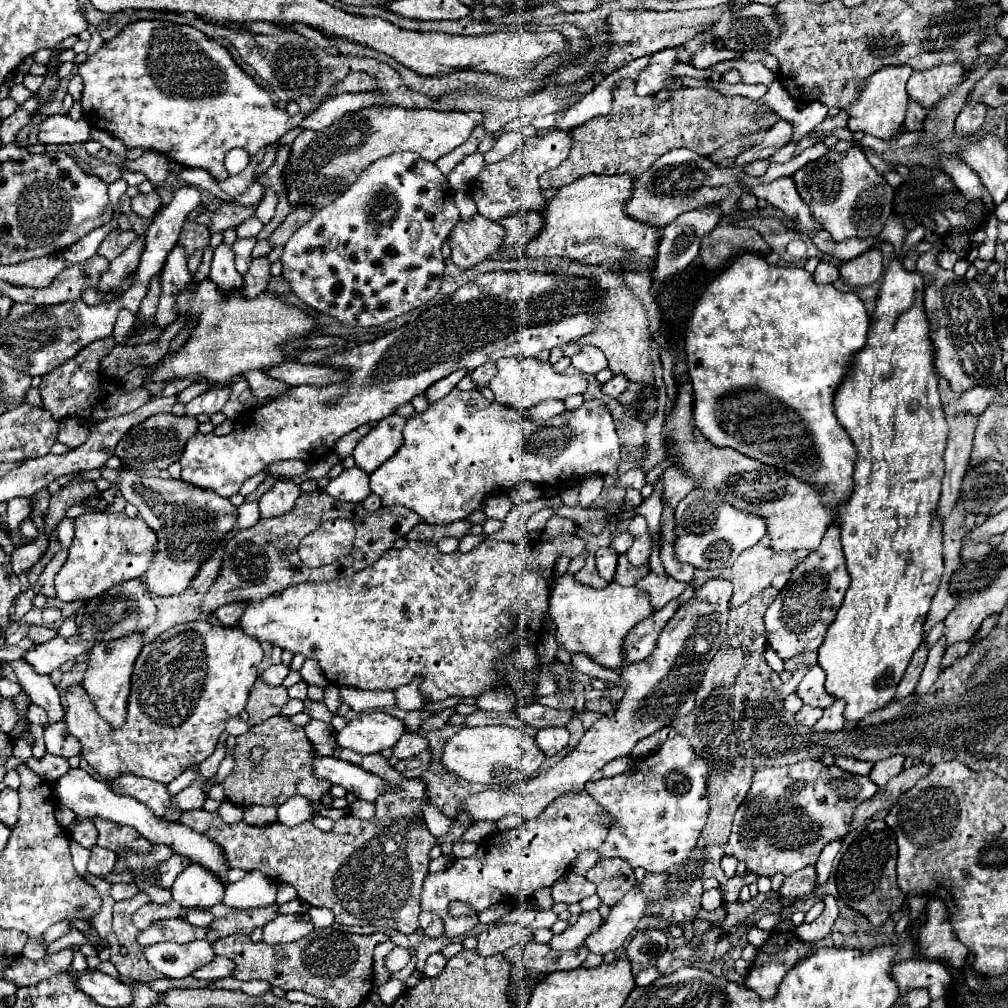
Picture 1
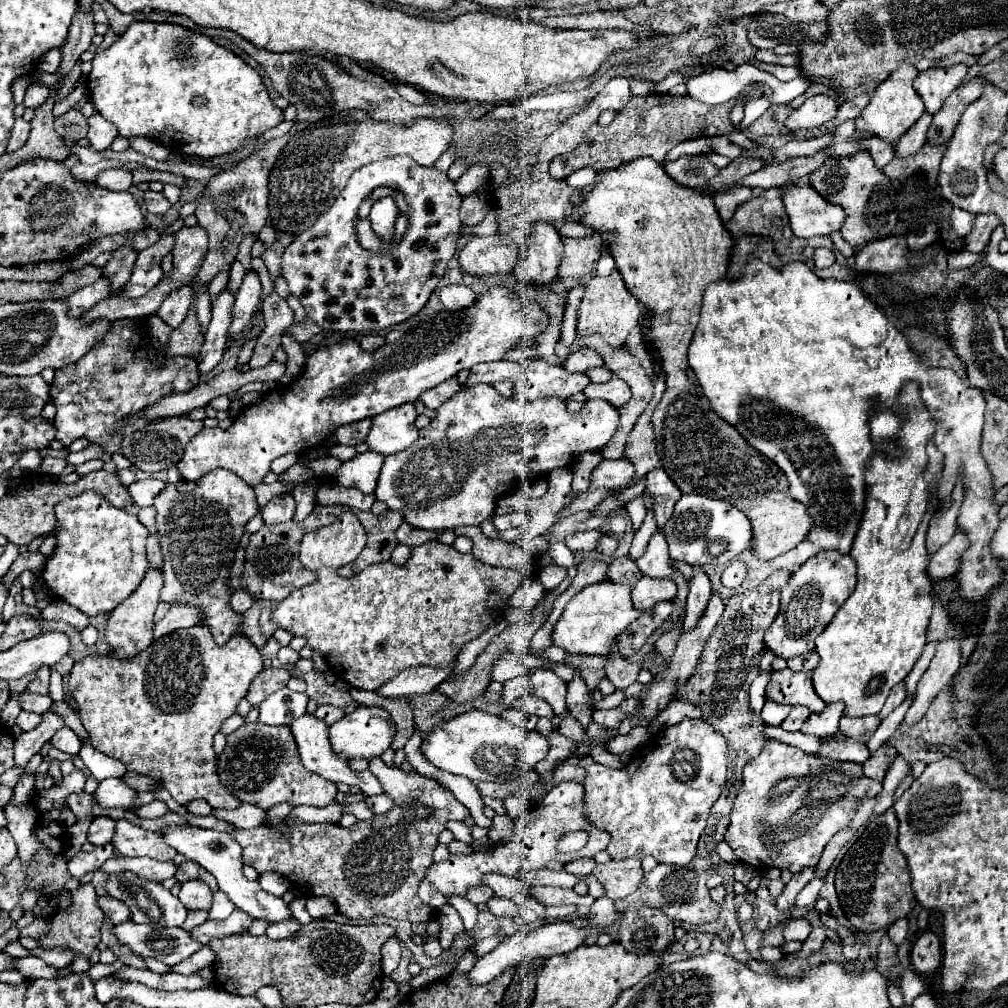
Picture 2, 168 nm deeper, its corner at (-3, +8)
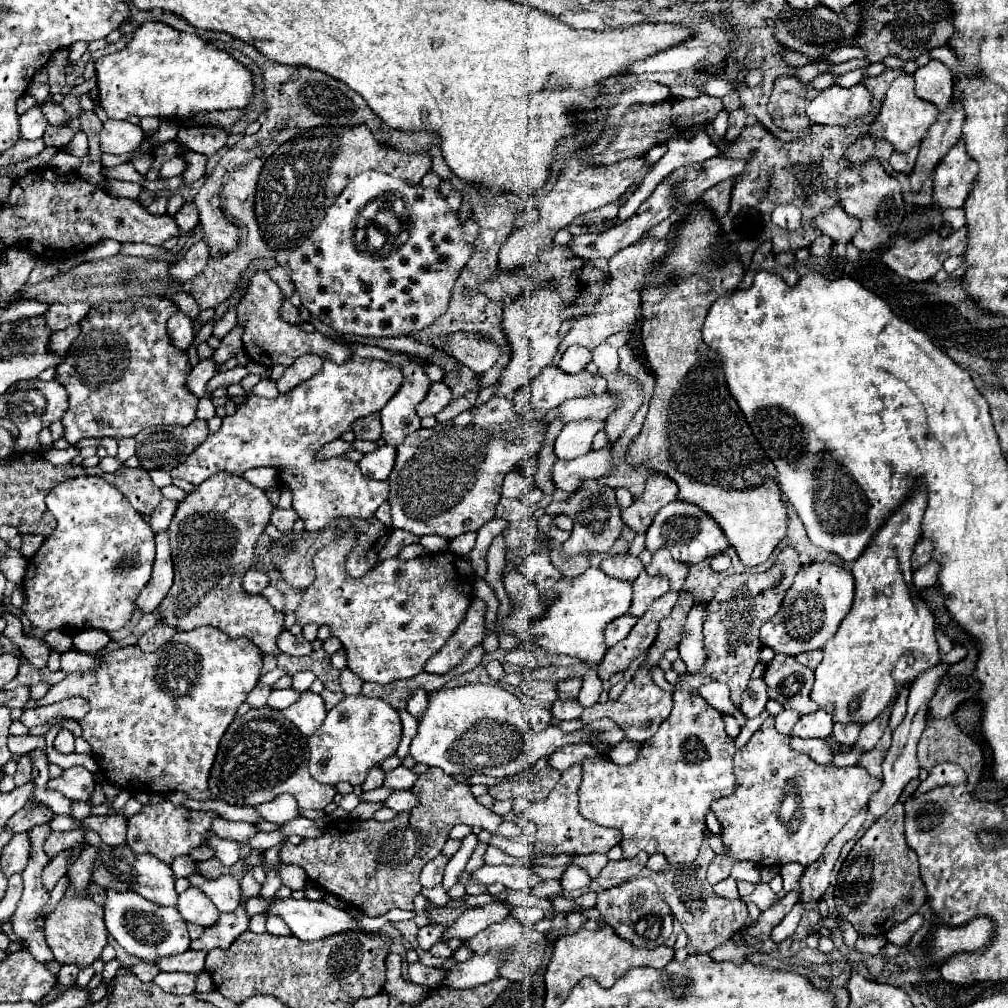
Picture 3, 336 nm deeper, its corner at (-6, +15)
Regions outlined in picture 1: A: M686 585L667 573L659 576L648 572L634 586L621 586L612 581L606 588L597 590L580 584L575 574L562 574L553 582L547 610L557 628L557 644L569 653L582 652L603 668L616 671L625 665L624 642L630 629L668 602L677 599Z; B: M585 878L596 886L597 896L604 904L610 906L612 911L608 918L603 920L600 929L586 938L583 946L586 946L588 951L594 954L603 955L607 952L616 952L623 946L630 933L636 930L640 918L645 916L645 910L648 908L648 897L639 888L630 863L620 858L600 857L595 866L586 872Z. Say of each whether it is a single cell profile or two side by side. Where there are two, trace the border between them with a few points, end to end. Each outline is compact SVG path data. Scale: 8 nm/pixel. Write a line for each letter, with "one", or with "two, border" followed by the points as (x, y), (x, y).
A: two, border (635, 584), (648, 596), (648, 601), (655, 610)
B: two, border (637, 885), (623, 896), (611, 907)

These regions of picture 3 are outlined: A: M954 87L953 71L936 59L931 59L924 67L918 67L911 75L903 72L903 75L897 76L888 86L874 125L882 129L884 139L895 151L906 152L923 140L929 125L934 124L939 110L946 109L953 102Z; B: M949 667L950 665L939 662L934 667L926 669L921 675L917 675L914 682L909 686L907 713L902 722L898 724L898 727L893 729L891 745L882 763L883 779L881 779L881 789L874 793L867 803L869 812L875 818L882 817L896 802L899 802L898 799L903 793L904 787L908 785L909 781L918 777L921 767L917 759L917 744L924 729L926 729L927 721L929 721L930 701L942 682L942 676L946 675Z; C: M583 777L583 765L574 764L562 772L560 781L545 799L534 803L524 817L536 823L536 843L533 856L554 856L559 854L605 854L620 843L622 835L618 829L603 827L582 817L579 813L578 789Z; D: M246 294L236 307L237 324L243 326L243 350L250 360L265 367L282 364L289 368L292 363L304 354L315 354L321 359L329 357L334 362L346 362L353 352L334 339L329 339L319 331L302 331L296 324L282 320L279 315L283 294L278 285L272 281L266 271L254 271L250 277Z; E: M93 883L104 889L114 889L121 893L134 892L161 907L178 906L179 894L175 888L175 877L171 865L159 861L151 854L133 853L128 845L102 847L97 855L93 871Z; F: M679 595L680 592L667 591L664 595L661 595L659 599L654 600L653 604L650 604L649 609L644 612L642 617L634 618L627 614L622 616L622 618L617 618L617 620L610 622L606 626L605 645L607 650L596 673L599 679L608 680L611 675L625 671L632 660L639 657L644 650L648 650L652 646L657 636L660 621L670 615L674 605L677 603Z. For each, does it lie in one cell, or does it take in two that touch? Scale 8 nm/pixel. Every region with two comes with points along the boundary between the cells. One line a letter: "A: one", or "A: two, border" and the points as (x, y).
A: two, border (913, 74), (914, 93), (919, 98), (929, 100), (939, 109)
B: one
C: one
D: one
E: one
F: two, border (637, 618), (627, 634), (607, 649)

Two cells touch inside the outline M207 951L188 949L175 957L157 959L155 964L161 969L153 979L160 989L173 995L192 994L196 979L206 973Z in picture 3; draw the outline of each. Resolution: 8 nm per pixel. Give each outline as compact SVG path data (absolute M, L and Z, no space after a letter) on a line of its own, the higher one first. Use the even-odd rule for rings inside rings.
M188 949L175 957L157 959L155 964L165 972L186 972L194 974L205 970L207 951Z
M206 970L189 974L186 972L165 972L160 971L153 979L153 983L160 989L173 995L192 994L195 991L196 979L206 973Z

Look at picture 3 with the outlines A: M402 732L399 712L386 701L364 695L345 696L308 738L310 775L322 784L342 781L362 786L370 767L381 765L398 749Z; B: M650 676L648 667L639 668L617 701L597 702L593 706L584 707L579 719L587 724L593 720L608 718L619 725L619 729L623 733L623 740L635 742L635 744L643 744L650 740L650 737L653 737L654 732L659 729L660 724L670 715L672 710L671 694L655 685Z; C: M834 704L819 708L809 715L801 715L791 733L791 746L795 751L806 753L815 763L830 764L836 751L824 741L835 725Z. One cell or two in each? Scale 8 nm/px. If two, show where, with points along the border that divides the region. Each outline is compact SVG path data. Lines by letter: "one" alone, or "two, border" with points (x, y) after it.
A: one
B: one
C: two, border (791, 736), (797, 735), (823, 739)

